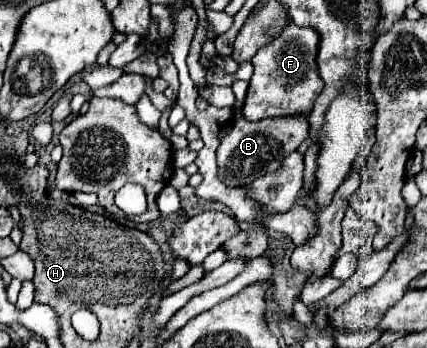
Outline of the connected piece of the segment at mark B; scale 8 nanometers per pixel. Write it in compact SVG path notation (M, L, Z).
M243 116L233 120L231 130L221 138L217 148L217 176L223 184L231 188L249 186L257 176L265 176L275 172L285 156L299 148L299 144L307 138L309 122L305 116L289 116L281 120L261 120L249 122Z

